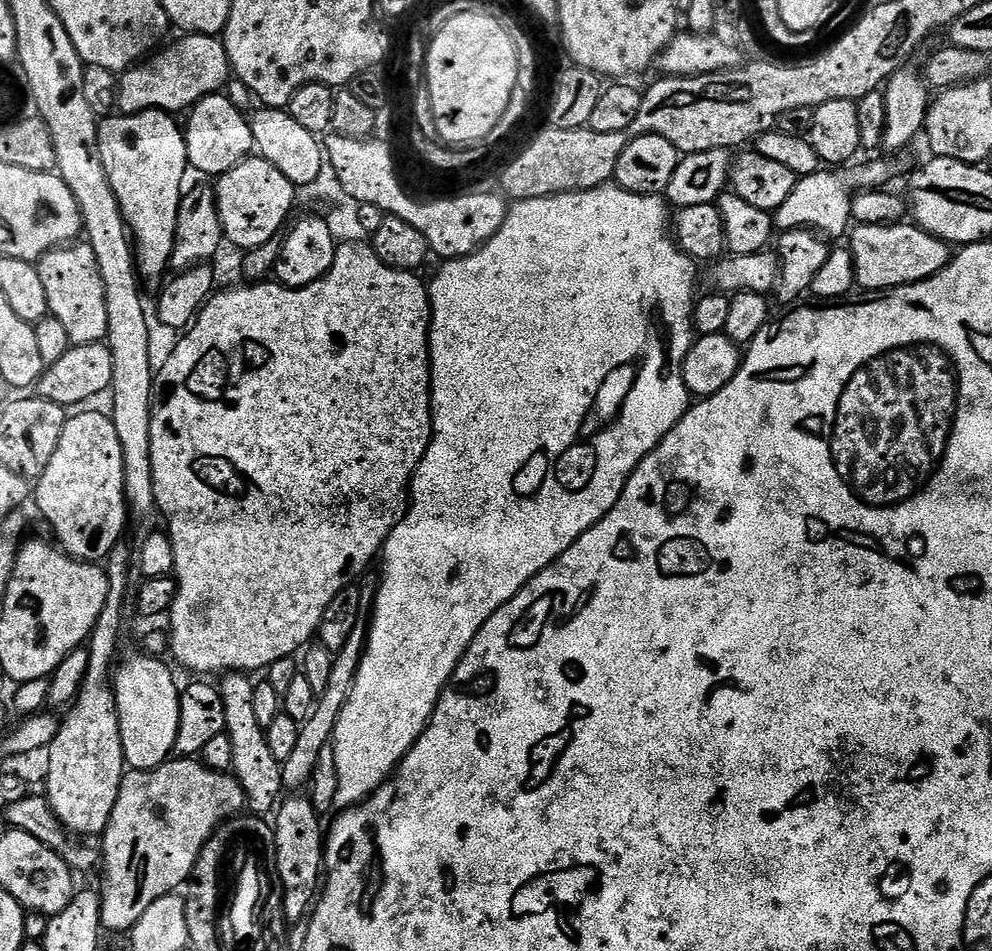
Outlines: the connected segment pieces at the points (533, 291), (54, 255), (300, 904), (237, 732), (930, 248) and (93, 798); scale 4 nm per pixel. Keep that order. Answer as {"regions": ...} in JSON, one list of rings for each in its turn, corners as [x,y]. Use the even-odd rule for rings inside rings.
{"regions":[[[[609,182],[600,188],[591,188],[585,192],[563,192],[557,196],[547,196],[546,198],[518,200],[509,207],[508,217],[502,222],[498,234],[494,234],[494,238],[490,238],[490,242],[486,242],[477,252],[470,253],[462,260],[445,260],[439,266],[441,268],[437,270],[432,284],[430,280],[427,285],[428,302],[432,305],[432,323],[428,325],[428,359],[432,362],[432,440],[428,443],[426,454],[420,459],[416,473],[412,475],[408,513],[401,518],[398,526],[394,526],[390,538],[383,546],[384,577],[381,578],[380,589],[376,592],[376,605],[372,608],[372,620],[370,619],[368,624],[368,642],[364,645],[364,657],[358,666],[358,674],[354,686],[350,690],[350,698],[338,718],[338,726],[332,735],[330,747],[334,750],[334,758],[338,766],[336,804],[341,809],[356,807],[388,781],[388,777],[396,771],[398,765],[404,760],[404,756],[415,746],[420,735],[426,730],[428,720],[434,714],[436,704],[440,701],[440,695],[444,693],[444,688],[451,680],[458,662],[466,654],[470,642],[474,642],[478,630],[482,630],[484,623],[506,602],[510,602],[510,598],[514,598],[514,594],[518,594],[518,590],[522,590],[522,586],[526,586],[526,582],[530,582],[530,578],[534,578],[542,570],[546,570],[546,566],[550,566],[563,552],[570,550],[570,546],[574,546],[574,542],[578,542],[578,538],[582,538],[582,534],[586,534],[586,530],[590,530],[603,516],[610,514],[610,510],[618,502],[626,482],[632,477],[634,469],[660,445],[662,438],[666,438],[666,434],[670,434],[670,430],[674,430],[674,426],[686,415],[690,407],[690,393],[684,384],[683,367],[684,359],[692,349],[694,339],[692,305],[698,296],[698,291],[696,292],[697,265],[686,253],[681,252],[676,247],[676,241],[670,235],[670,208],[660,196],[639,196]]],[[[86,242],[55,248],[38,262],[42,287],[46,289],[48,311],[58,322],[62,322],[70,342],[77,344],[98,344],[107,337],[106,294],[102,286],[102,274],[98,270],[98,258]]],[[[304,794],[289,795],[274,812],[276,865],[284,887],[284,919],[288,922],[303,921],[312,912],[322,888],[322,873],[325,871],[326,828],[320,825],[321,813],[317,812],[311,799],[307,795],[300,795]]],[[[229,672],[221,680],[224,681],[219,681],[218,687],[226,706],[226,734],[234,746],[232,772],[244,790],[251,811],[264,818],[281,803],[282,797],[285,795],[284,779],[280,773],[282,764],[281,761],[274,758],[266,730],[254,714],[256,689],[253,681],[248,681],[251,679],[243,672]]],[[[912,222],[888,223],[880,225],[868,225],[857,223],[851,229],[852,244],[852,274],[857,285],[865,288],[865,293],[879,294],[888,291],[890,288],[897,288],[903,284],[922,282],[934,274],[938,274],[948,265],[950,259],[950,246],[946,241],[932,236],[929,232],[923,232]]],[[[121,542],[114,546],[114,550],[106,561],[108,573],[108,597],[106,606],[98,618],[90,637],[90,651],[88,653],[88,673],[84,685],[80,688],[74,703],[67,709],[68,717],[59,723],[57,736],[53,738],[48,749],[50,750],[50,772],[46,781],[46,795],[48,804],[54,814],[73,836],[77,838],[92,838],[88,836],[103,837],[106,826],[110,822],[110,814],[114,810],[114,802],[118,798],[120,783],[126,775],[122,738],[120,737],[120,723],[116,709],[116,693],[110,673],[117,659],[116,647],[120,644],[120,631],[124,628],[124,603],[129,603],[130,588],[128,592],[128,571],[134,568],[134,552],[127,548],[127,543]]]]}

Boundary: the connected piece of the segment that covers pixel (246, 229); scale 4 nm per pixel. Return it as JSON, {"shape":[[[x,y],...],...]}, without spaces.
{"shape":[[[263,158],[244,160],[231,168],[225,176],[219,177],[214,187],[225,241],[240,248],[239,250],[251,250],[277,239],[289,223],[288,215],[292,212],[292,203],[298,200],[298,188],[277,166]]]}

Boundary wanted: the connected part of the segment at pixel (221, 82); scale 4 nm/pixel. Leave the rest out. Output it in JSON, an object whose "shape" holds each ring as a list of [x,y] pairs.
{"shape":[[[189,33],[179,38],[172,46],[166,46],[143,64],[133,65],[121,75],[117,109],[123,115],[146,109],[180,114],[182,110],[186,112],[195,107],[205,97],[219,93],[228,84],[232,76],[231,64],[219,37]]]}

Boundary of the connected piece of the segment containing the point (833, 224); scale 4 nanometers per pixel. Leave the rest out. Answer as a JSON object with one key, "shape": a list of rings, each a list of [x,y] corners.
{"shape":[[[872,158],[869,164],[840,166],[835,170],[821,170],[801,176],[796,181],[794,190],[790,190],[790,198],[782,202],[774,213],[774,224],[780,232],[789,232],[795,228],[810,228],[825,237],[840,236],[849,231],[853,223],[852,202],[854,194],[865,190],[880,190],[892,180],[892,164],[888,160]]]}

